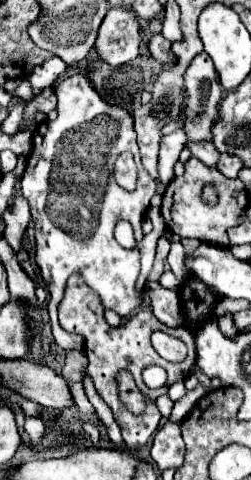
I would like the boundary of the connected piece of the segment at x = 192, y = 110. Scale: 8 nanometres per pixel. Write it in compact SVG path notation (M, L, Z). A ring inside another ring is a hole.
M202 51L186 71L186 135L192 141L210 141L210 125L218 117L222 85L210 57Z

